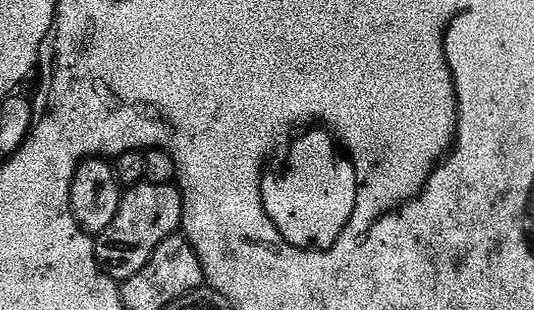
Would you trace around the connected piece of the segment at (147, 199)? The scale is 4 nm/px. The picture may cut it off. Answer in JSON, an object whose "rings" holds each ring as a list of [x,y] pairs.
{"rings":[[[145,180],[139,182],[137,186],[127,187],[120,195],[118,212],[114,212],[114,220],[110,220],[110,228],[106,228],[106,232],[102,232],[94,242],[96,262],[101,271],[116,264],[118,270],[110,272],[114,272],[114,276],[118,276],[118,284],[122,284],[126,280],[130,280],[130,276],[142,272],[142,268],[146,268],[146,260],[150,260],[150,256],[154,256],[154,248],[158,248],[158,244],[162,244],[162,240],[177,233],[174,224],[182,224],[178,220],[178,212],[184,212],[184,210],[178,210],[178,208],[184,208],[184,206],[176,206],[176,200],[174,200],[176,197],[178,196],[174,196],[174,192],[170,192],[170,184],[166,188],[146,188]]]}

